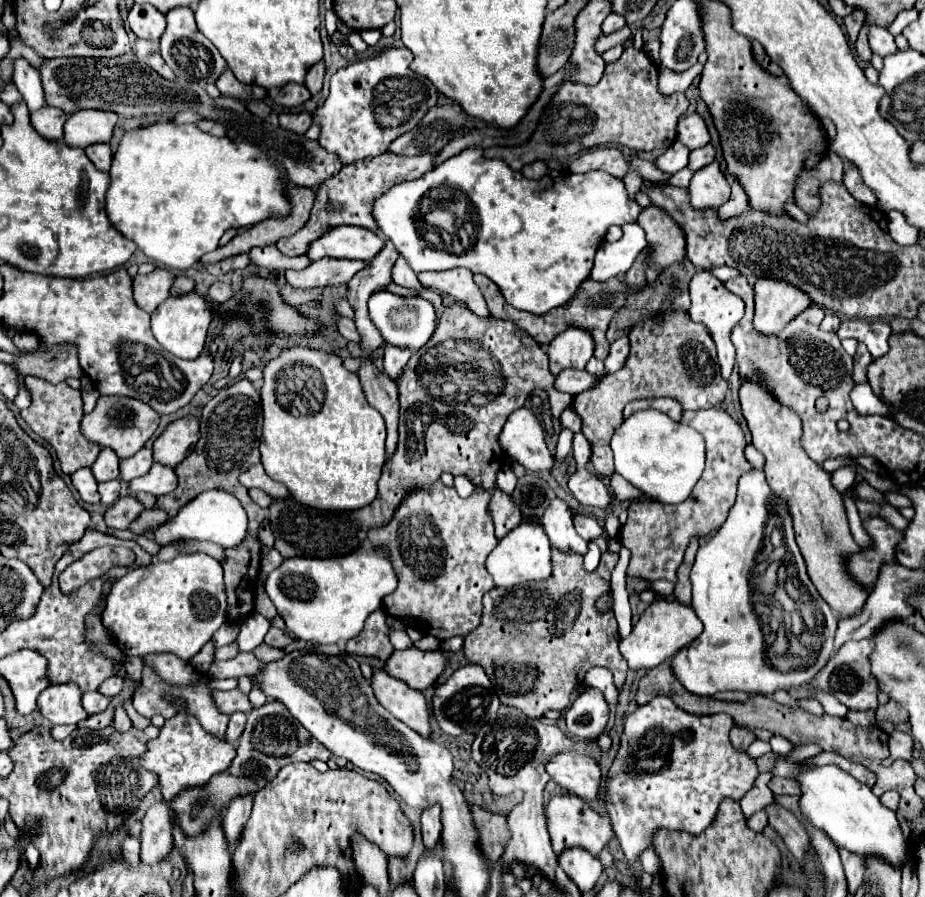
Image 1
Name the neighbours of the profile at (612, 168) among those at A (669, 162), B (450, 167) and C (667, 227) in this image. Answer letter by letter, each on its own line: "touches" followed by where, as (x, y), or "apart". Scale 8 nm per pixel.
A: apart
B: touches (594, 170)
C: apart

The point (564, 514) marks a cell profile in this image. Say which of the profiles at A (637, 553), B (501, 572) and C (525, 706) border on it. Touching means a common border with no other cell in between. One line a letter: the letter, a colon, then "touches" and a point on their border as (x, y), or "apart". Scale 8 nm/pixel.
A: apart
B: touches (545, 533)
C: touches (567, 552)

